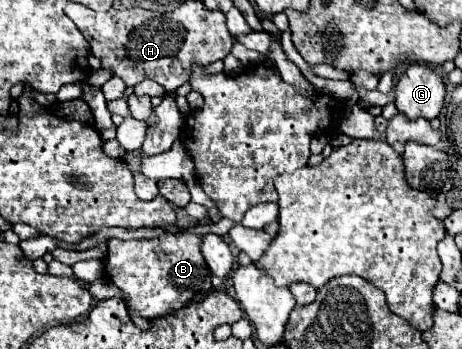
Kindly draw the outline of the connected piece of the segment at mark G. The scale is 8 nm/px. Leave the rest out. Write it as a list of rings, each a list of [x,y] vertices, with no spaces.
[[[410,65],[398,79],[396,87],[396,107],[410,121],[438,117],[444,105],[444,83],[442,77],[422,65]]]

